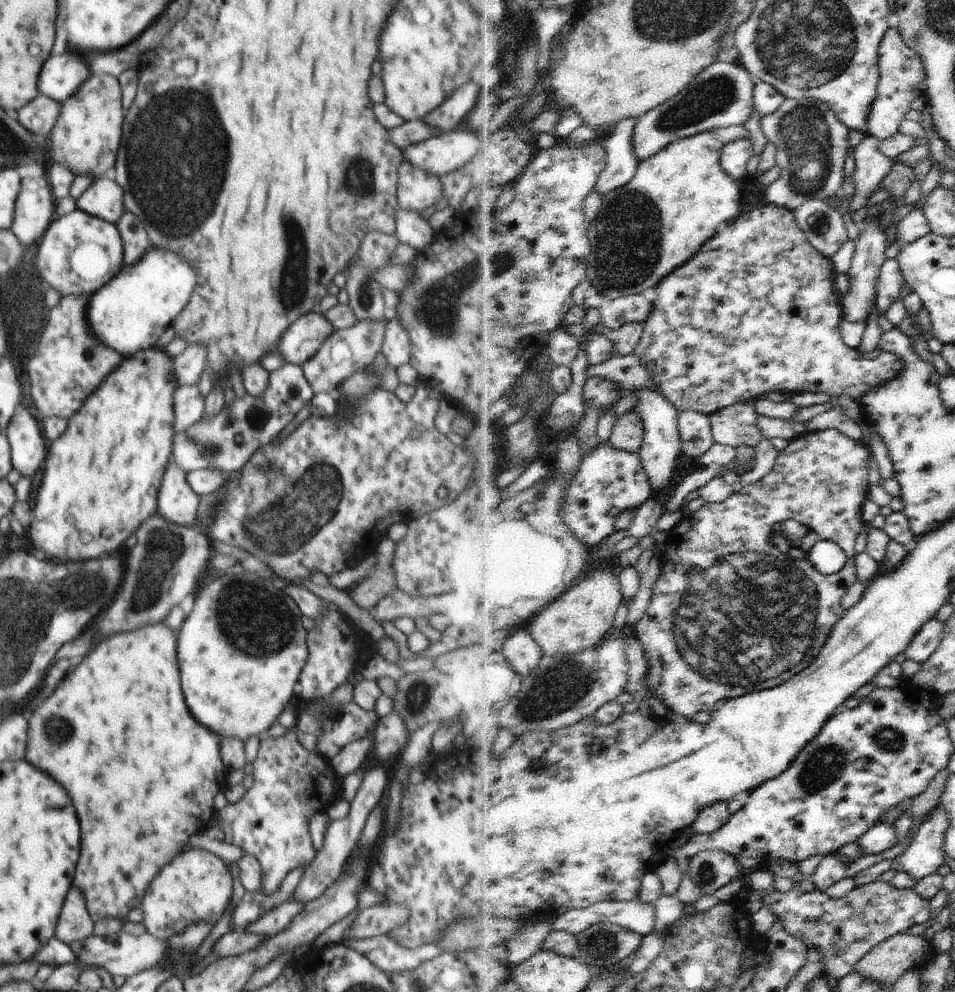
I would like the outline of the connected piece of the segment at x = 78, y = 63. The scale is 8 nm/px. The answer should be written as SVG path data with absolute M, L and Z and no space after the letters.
M67 48L64 54L52 56L44 62L38 78L40 94L63 103L91 77L84 55Z

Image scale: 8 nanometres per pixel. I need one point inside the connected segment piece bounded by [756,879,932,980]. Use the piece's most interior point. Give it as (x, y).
(847, 930)

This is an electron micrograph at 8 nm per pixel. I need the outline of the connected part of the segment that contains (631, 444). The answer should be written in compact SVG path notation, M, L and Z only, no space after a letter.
M630 410L619 417L613 427L610 439L618 450L639 453L647 437L647 423L640 410Z

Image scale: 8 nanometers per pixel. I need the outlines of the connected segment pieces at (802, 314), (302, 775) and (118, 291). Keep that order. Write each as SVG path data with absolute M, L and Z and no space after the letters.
M774 204L753 208L726 225L716 238L713 238L700 250L700 254L696 254L696 258L692 258L686 266L676 270L671 277L668 277L662 284L658 284L650 292L654 297L654 314L645 324L644 336L635 353L646 366L650 366L654 382L664 390L664 396L679 407L679 410L696 410L696 412L704 412L704 414L711 416L716 414L718 410L724 410L724 408L740 404L740 402L744 402L744 404L752 402L752 400L757 400L764 394L774 392L774 390L794 395L826 392L834 397L850 396L862 406L864 396L880 386L886 386L893 378L898 378L904 372L906 362L904 362L903 356L890 352L882 352L874 360L866 359L858 348L853 349L844 342L843 321L846 311L844 310L844 301L840 300L840 296L834 292L834 282L836 282L838 275L834 260L828 258L828 255L822 254L808 240L808 235L796 220L795 211Z
M294 728L278 737L262 734L253 767L252 787L236 803L216 809L215 816L218 828L224 832L224 841L250 853L260 862L262 893L274 894L291 870L305 869L316 858L309 820L322 804L328 806L334 800L340 778L332 770L328 757L315 750L308 752L298 742Z
M151 248L150 252L144 254L144 258L136 262L136 266L126 266L108 284L101 286L89 298L85 308L88 328L96 340L122 356L154 347L160 336L184 310L196 286L196 270L186 262L184 256L172 250Z

